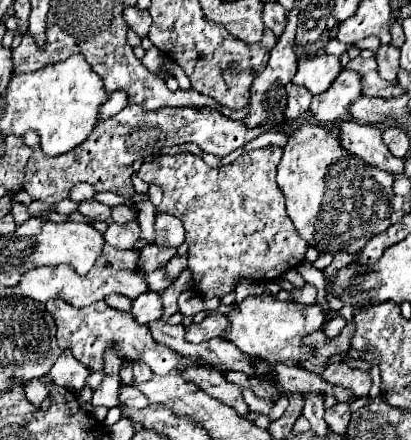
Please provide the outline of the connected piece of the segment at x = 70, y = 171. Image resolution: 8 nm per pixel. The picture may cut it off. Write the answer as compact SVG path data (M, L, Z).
M128 105L118 115L99 122L80 147L58 157L46 157L42 149L38 149L38 133L26 133L24 143L32 149L32 157L28 159L22 187L30 193L32 199L44 201L48 205L68 199L70 189L78 183L88 183L94 187L94 191L110 191L130 199L134 195L132 163L137 159L143 159L163 146L183 143L196 143L202 151L224 157L238 147L244 147L260 133L266 133L266 125L248 129L244 121L234 121L230 117L224 117L220 111L212 111L206 107L165 107L144 111L138 109L138 105Z

